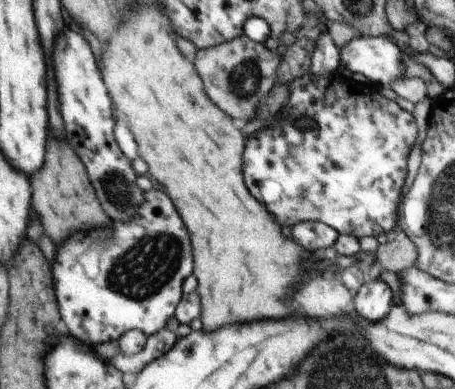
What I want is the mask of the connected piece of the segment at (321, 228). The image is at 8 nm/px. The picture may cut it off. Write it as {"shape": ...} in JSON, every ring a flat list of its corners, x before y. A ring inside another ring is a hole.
{"shape":[[306,221,291,226,291,237,305,251,317,253,334,245,339,234,324,222]]}

